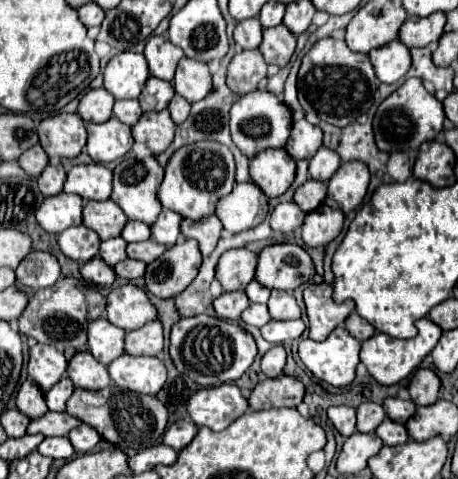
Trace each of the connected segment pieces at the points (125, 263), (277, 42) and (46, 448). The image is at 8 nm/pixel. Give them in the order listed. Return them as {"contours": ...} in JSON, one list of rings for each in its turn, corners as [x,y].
{"contours":[[[[126,258],[126,260],[122,260],[122,262],[118,262],[118,264],[114,266],[116,274],[118,274],[120,278],[126,278],[126,280],[144,276],[144,268],[146,268],[144,262],[140,262],[140,260],[132,260],[132,258]]],[[[274,26],[270,30],[264,30],[264,40],[262,40],[262,56],[268,64],[276,66],[286,66],[296,50],[296,36],[284,26]]],[[[44,438],[44,442],[38,446],[38,452],[48,458],[64,458],[64,460],[70,460],[74,456],[74,448],[68,438]]]]}

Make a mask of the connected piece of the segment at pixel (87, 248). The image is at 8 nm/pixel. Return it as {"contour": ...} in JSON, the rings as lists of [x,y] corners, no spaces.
{"contour":[[[74,226],[74,228],[64,230],[58,236],[58,246],[68,258],[72,258],[80,264],[86,264],[88,260],[92,260],[98,254],[100,238],[94,230],[90,230],[86,226]]]}

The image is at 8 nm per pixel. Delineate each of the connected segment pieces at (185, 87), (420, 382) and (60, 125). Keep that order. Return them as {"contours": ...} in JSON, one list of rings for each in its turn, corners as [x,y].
{"contours":[[[[182,58],[174,76],[176,94],[190,102],[202,100],[212,90],[212,76],[204,62]]],[[[418,368],[416,374],[410,380],[410,398],[414,400],[416,406],[430,406],[438,400],[438,390],[440,390],[440,378],[434,370]]],[[[60,112],[40,122],[40,144],[48,156],[76,158],[86,146],[86,126],[78,112]]]]}

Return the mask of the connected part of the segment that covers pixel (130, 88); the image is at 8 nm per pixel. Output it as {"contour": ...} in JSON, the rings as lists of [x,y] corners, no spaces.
{"contour":[[[120,52],[110,58],[104,70],[104,88],[116,98],[138,98],[150,78],[144,54]]]}

